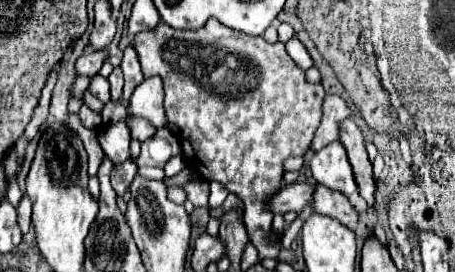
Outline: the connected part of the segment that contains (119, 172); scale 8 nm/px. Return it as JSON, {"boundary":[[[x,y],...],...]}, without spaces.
{"boundary":[[[131,159],[121,163],[121,165],[117,165],[117,167],[113,167],[113,171],[111,171],[111,185],[113,185],[115,193],[123,195],[129,189],[133,177],[135,177],[135,163]]]}

